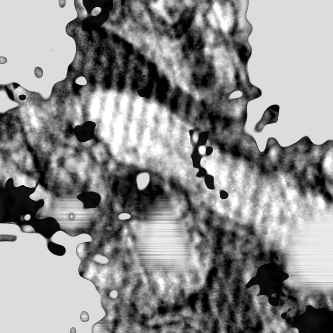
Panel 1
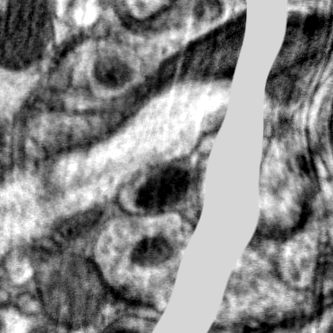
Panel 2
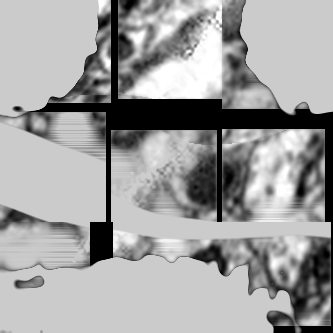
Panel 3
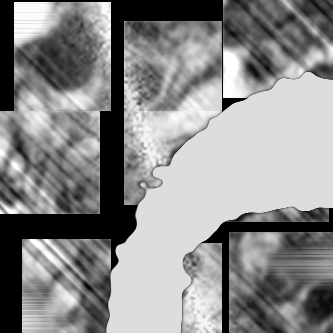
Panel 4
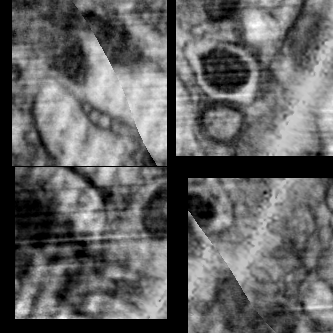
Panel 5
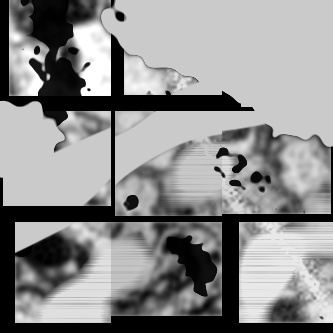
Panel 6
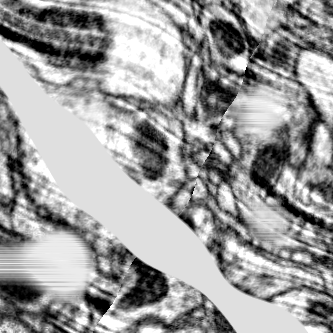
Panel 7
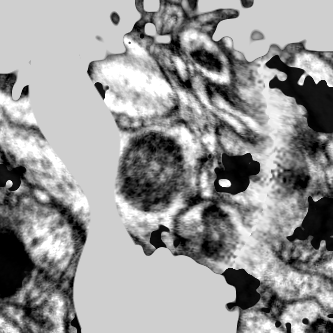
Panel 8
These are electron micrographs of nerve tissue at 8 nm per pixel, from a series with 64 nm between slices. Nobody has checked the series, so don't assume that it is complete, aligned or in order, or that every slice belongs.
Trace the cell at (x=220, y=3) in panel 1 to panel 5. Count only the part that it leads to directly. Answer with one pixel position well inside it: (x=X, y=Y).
(x=259, y=30)

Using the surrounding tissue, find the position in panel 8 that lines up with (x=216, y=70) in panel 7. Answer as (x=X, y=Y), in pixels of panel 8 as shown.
(x=209, y=89)

